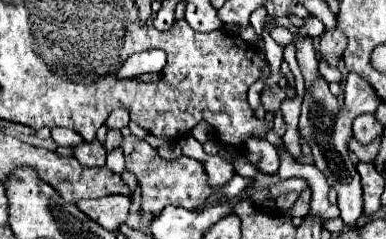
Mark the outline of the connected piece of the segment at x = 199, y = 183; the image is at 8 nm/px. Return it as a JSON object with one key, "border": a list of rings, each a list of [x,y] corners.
{"border":[[[109,130],[107,140],[105,140],[105,150],[111,152],[115,148],[123,150],[127,170],[137,176],[137,182],[139,182],[139,188],[141,188],[141,212],[143,212],[143,216],[149,216],[149,214],[155,216],[167,204],[193,210],[199,204],[203,204],[211,194],[221,194],[221,196],[227,196],[227,198],[235,198],[247,186],[247,178],[235,174],[231,178],[231,182],[227,182],[227,186],[223,186],[219,190],[213,190],[207,182],[207,172],[205,172],[205,168],[199,160],[187,158],[187,156],[179,156],[175,160],[163,160],[157,154],[157,150],[153,146],[149,146],[145,140],[139,140],[135,136],[125,138],[119,130]]]}

